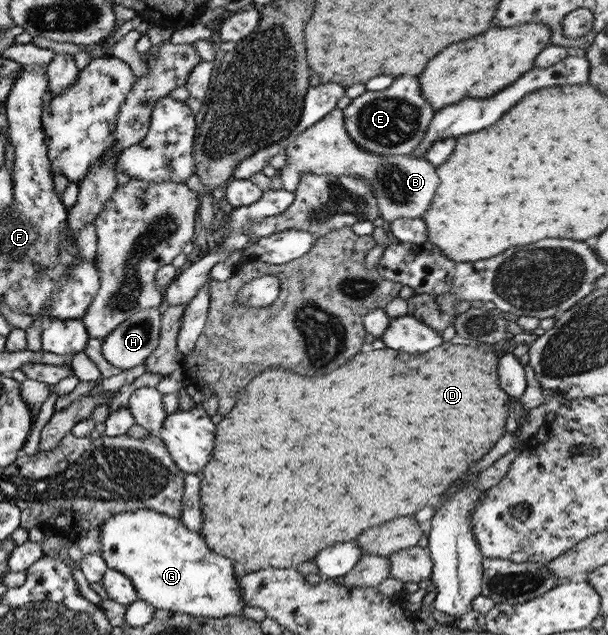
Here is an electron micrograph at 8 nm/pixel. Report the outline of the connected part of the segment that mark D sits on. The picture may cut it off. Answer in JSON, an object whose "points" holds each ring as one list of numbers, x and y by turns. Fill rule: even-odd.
{"points":[[442,344,424,354,408,354,384,348,380,352,360,352,358,356,354,356,354,360,350,360,350,364,344,364,326,376,308,378,290,372,262,372,260,376,256,374,256,378,244,388,238,404,216,425,214,452,202,472,196,474,201,480,200,501,204,515,204,526,198,534,212,552,232,559,234,573,241,577,268,567,296,567,316,558,320,548,324,546,353,541,360,534,356,530,366,530,398,516,413,517,418,510,440,498,444,490,474,462,478,462,506,432,506,420,510,418,506,404,510,396,498,384,498,356,492,360,492,354,487,352,484,345,476,350,472,346]]}

